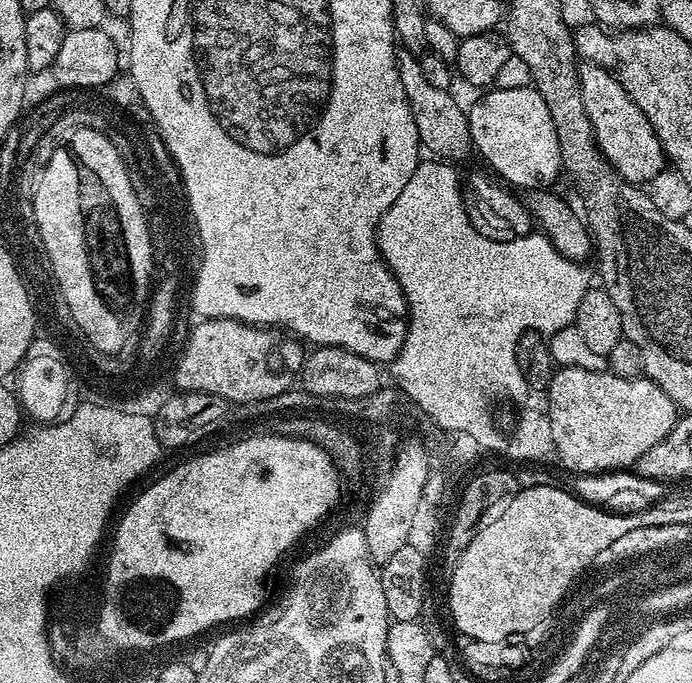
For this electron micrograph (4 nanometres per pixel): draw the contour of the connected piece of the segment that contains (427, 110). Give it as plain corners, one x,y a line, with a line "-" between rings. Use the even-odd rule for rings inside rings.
403,50
396,53
396,69
402,82
402,90
406,90
406,98
410,102
410,110
414,114
414,126
418,126
418,138
425,153
445,162
464,160
470,153
472,135
468,129
468,114
465,105
460,105
452,97
449,90
437,90
426,79
419,59
413,53

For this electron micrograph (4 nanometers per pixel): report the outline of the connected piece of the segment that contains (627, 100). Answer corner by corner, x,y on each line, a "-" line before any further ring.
581,63
579,69
582,102
594,126
596,145
601,154
612,163
613,170
627,184
647,185
666,168
666,155
654,126
650,124
646,114
638,110
630,94
626,94
624,87
611,72
607,72
602,66
585,63

